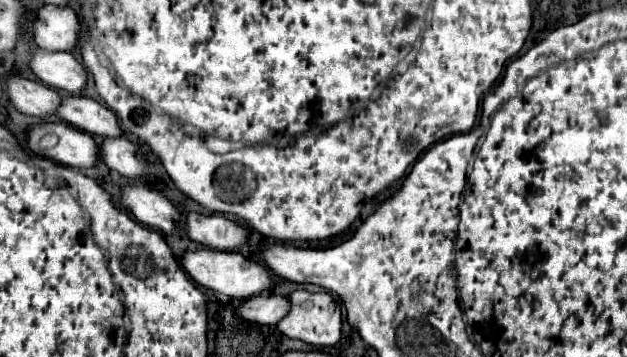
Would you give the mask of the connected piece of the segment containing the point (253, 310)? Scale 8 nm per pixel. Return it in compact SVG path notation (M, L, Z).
M260 293L244 299L238 307L238 317L248 323L274 325L288 313L288 299L274 293Z

